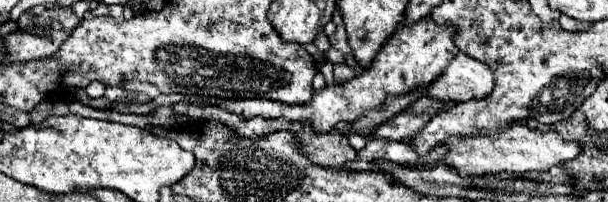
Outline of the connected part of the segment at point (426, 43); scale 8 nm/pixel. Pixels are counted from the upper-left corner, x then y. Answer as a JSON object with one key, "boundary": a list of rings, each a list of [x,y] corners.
{"boundary":[[[420,19],[414,25],[400,27],[378,51],[372,67],[366,69],[362,75],[356,75],[348,83],[316,91],[314,99],[310,99],[310,103],[302,103],[302,107],[290,107],[286,103],[274,103],[270,99],[222,99],[218,105],[236,115],[242,115],[244,119],[252,119],[256,115],[266,119],[284,117],[290,121],[310,119],[314,131],[326,133],[334,129],[338,121],[352,123],[368,109],[380,107],[388,95],[404,95],[418,87],[426,87],[446,69],[446,63],[450,63],[456,53],[458,47],[454,43],[454,27],[438,27],[438,23],[434,23],[432,19]]]}

